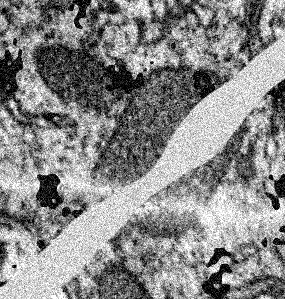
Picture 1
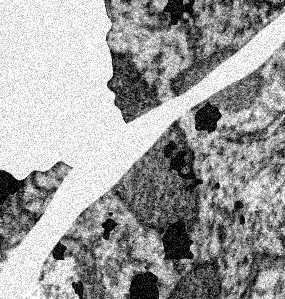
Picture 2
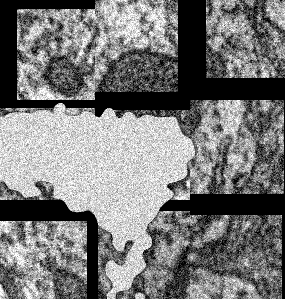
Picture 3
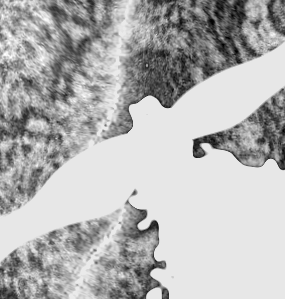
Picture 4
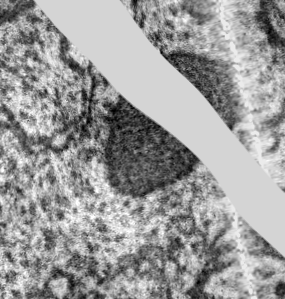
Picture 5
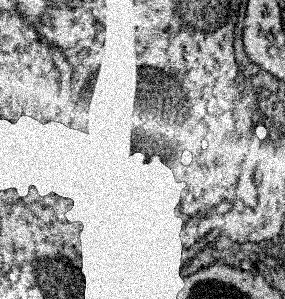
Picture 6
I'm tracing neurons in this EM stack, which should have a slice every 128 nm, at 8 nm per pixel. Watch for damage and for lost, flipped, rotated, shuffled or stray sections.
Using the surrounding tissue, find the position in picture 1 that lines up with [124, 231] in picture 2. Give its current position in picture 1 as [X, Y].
[197, 251]

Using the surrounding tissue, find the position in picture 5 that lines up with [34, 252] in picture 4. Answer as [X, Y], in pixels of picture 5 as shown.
[42, 239]

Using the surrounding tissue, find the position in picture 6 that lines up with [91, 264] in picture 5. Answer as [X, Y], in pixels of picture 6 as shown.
[44, 248]

